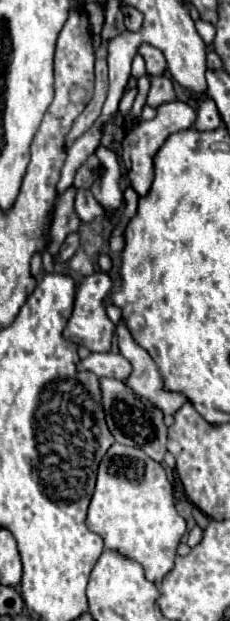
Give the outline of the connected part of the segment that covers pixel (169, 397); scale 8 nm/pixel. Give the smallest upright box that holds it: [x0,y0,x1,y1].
[117,320,187,414]

